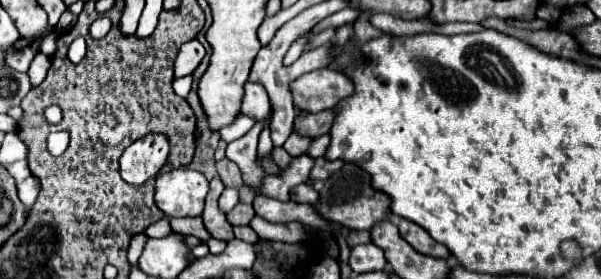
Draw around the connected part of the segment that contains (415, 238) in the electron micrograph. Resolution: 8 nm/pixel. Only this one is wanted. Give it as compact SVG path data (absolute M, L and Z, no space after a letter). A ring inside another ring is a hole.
M400 219L400 221L398 221L398 229L400 229L400 235L402 235L418 253L424 253L424 255L430 255L430 257L444 257L444 259L450 255L450 251L448 251L442 243L434 241L434 239L426 233L426 229L422 229L420 225L414 225L412 221Z

